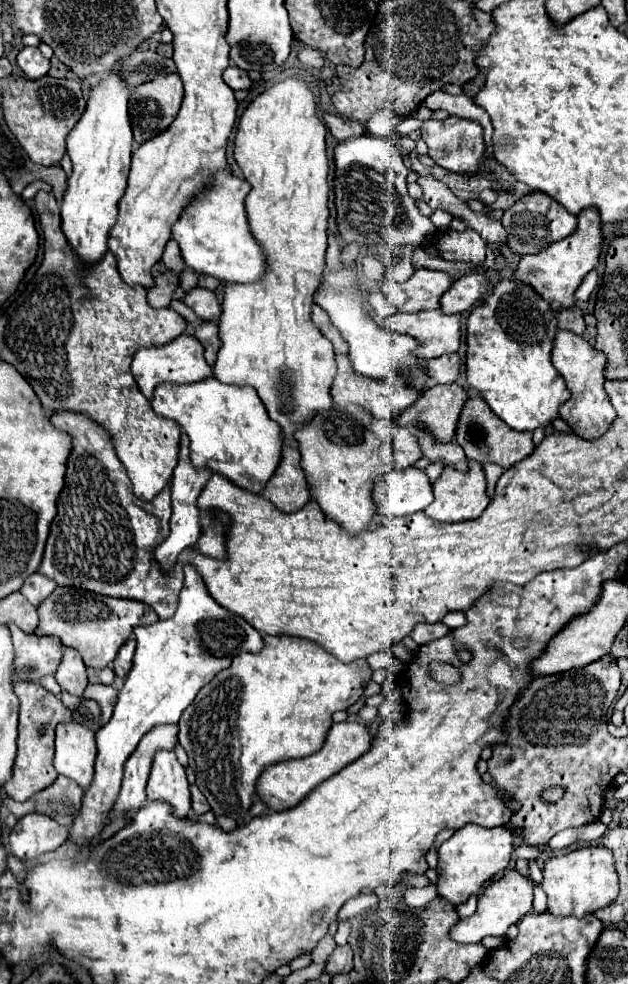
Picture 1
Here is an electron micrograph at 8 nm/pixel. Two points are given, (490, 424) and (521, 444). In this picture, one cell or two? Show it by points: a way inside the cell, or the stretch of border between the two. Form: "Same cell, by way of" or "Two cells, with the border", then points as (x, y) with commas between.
Same cell, by way of (500, 445), (519, 437)

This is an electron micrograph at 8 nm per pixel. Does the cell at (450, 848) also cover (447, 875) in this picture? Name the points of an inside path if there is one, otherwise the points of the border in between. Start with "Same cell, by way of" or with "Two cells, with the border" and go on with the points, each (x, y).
Same cell, by way of (453, 860)

